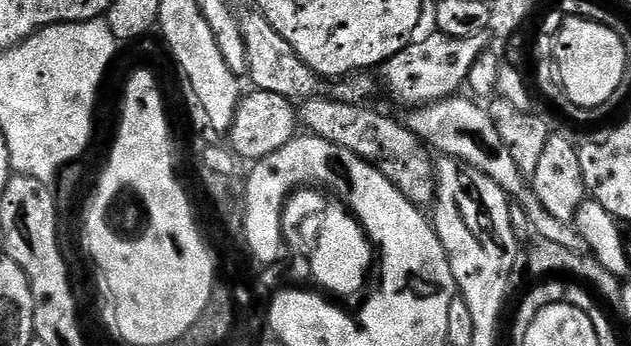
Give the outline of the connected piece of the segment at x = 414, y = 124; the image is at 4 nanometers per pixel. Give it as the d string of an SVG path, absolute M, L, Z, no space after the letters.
M472 98L439 99L434 103L425 103L422 107L412 108L408 112L407 126L416 139L420 139L426 148L432 149L438 156L458 159L491 177L499 189L503 189L510 200L515 201L525 210L531 226L537 230L536 234L547 241L555 241L555 245L563 245L572 251L584 252L585 242L579 237L579 233L568 223L555 221L543 205L539 205L539 197L535 197L532 186L527 182L526 176L519 173L507 145L499 137L495 125L491 122L488 110L480 102Z

